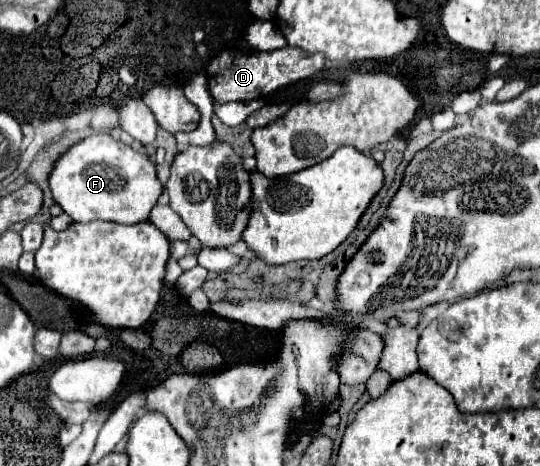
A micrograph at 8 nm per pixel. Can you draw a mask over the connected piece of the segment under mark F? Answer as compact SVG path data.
M94 133L64 151L52 165L48 187L54 203L60 205L72 221L80 223L114 221L120 225L134 225L146 221L162 193L156 167L148 155L106 133Z

